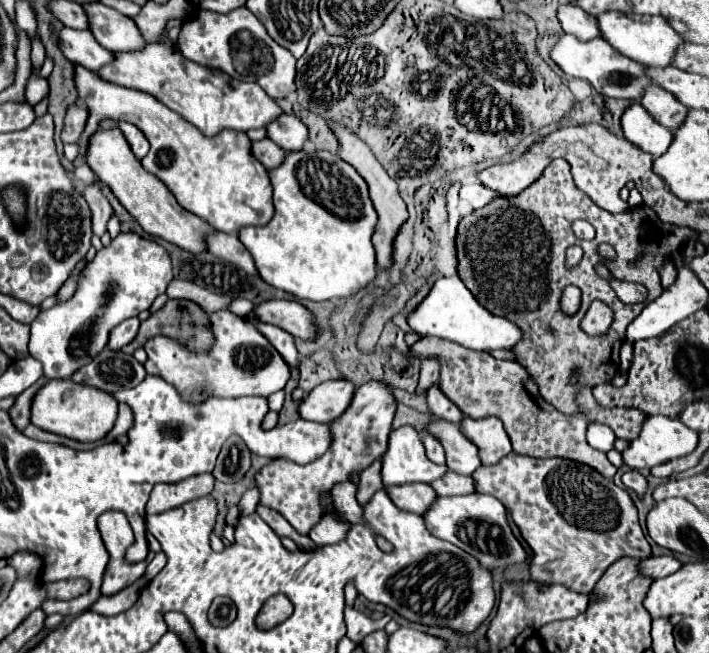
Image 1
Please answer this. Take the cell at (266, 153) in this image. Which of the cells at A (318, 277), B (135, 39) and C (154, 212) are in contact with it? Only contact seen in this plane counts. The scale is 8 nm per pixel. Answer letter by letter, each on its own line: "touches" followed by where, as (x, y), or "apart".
A: touches (279, 163)
B: apart
C: apart

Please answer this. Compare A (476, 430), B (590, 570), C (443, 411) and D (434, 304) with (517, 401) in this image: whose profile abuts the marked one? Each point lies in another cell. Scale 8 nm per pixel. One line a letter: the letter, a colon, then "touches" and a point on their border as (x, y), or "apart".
A: touches (500, 421)
B: touches (564, 458)
C: touches (449, 399)
D: touches (455, 342)

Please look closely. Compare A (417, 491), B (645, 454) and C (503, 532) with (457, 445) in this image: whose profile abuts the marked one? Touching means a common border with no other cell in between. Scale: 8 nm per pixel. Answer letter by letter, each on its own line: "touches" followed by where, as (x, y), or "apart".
A: apart
B: apart
C: apart

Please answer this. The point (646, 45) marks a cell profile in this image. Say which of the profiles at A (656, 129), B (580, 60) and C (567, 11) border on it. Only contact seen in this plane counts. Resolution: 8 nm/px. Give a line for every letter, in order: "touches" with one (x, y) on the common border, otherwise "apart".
A: apart
B: touches (619, 52)
C: touches (596, 28)

